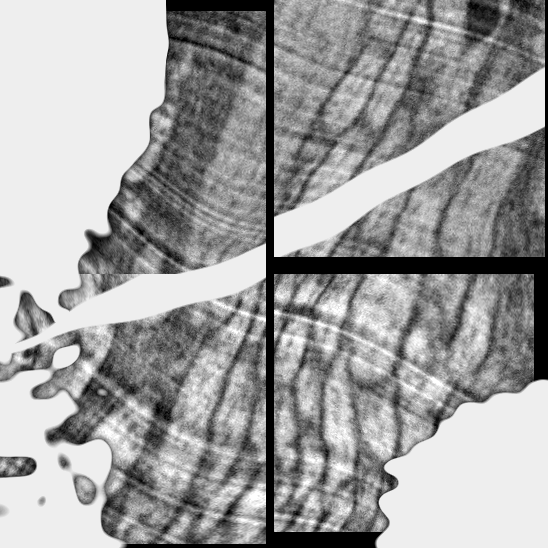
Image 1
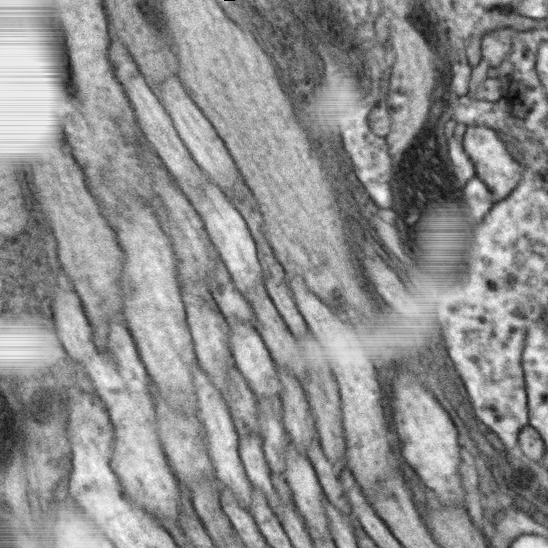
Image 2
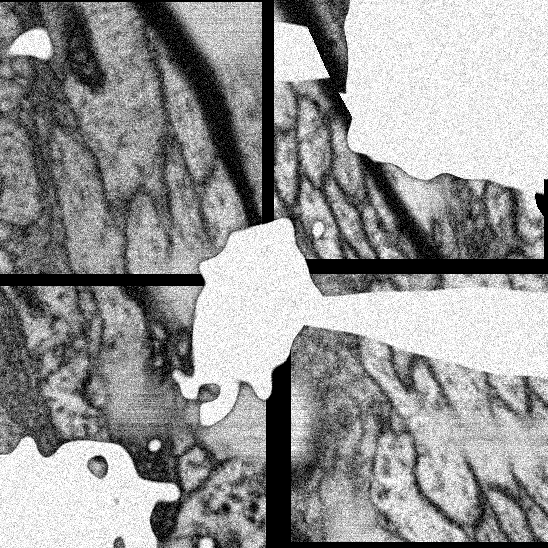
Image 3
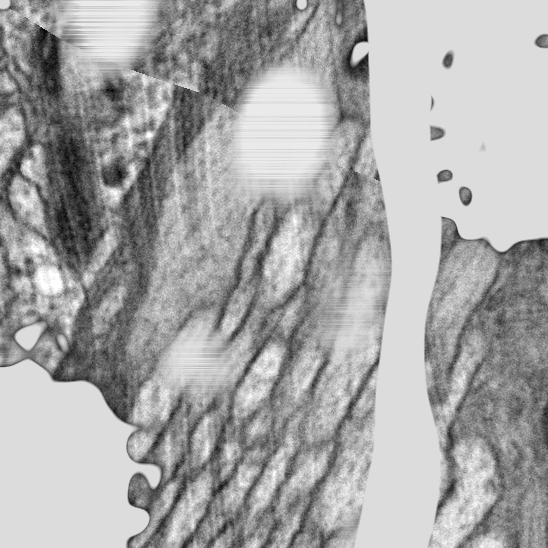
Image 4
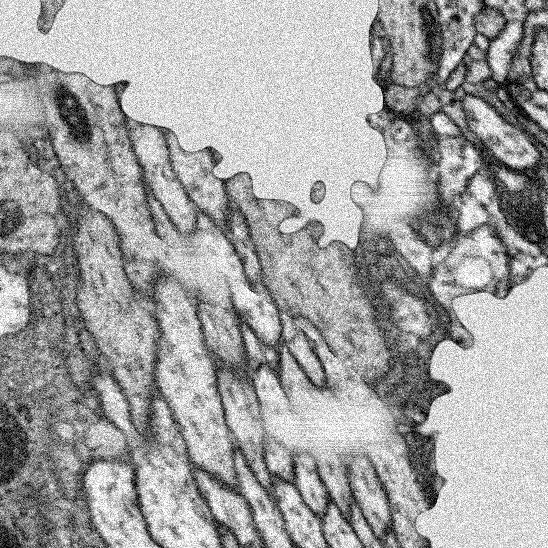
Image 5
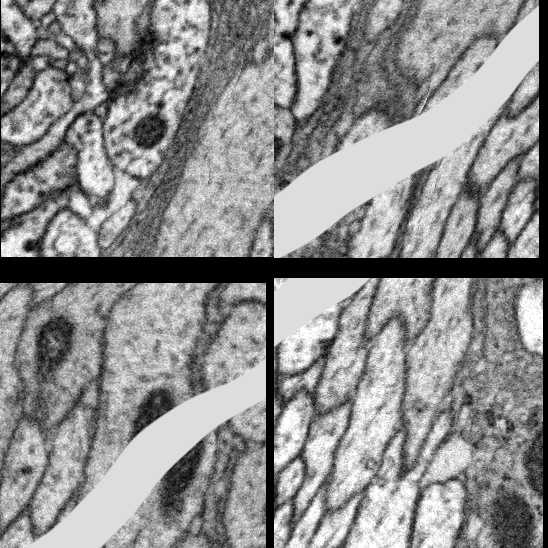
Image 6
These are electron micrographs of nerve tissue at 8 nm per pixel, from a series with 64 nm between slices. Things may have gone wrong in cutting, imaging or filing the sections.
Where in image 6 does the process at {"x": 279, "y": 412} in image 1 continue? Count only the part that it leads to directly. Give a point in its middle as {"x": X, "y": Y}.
{"x": 519, "y": 208}

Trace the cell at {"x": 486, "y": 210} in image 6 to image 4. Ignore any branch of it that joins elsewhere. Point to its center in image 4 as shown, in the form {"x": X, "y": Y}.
{"x": 207, "y": 430}

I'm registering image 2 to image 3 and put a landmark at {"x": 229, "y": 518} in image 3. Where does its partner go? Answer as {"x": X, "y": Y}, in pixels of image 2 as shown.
{"x": 518, "y": 254}

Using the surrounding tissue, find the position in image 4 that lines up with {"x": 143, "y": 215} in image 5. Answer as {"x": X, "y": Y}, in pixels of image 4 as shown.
{"x": 355, "y": 212}

